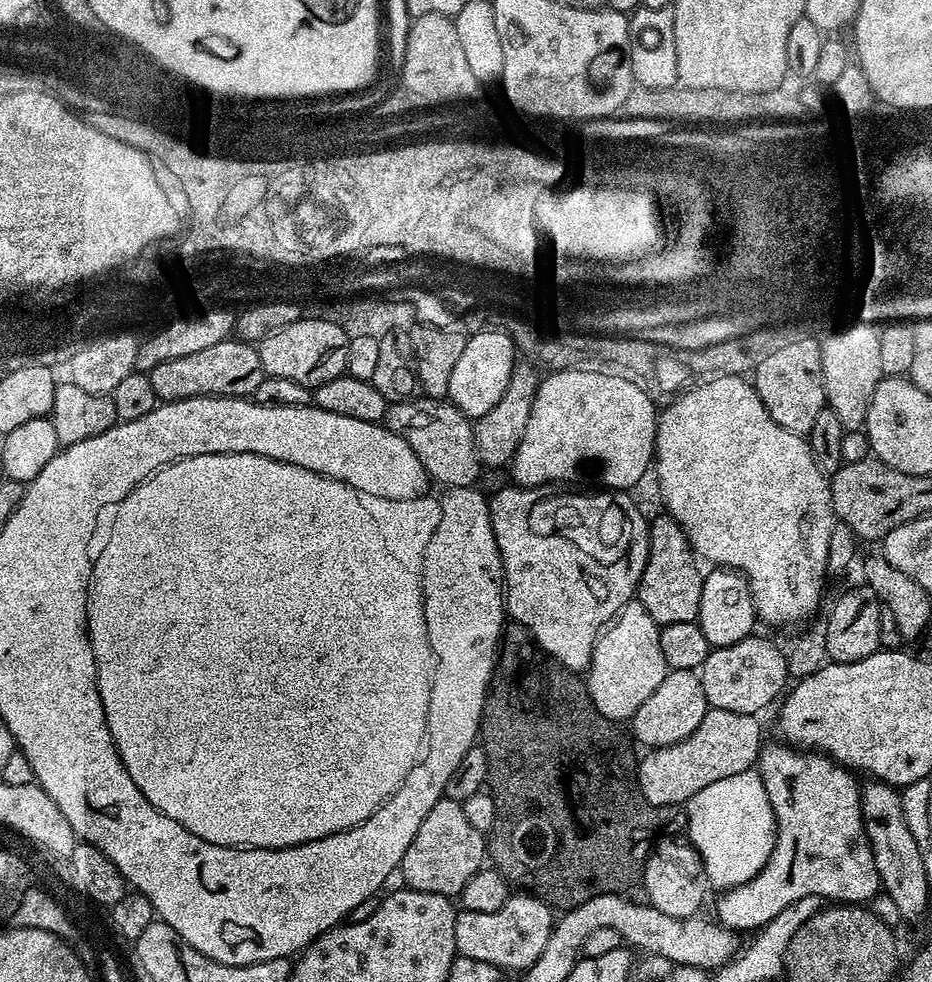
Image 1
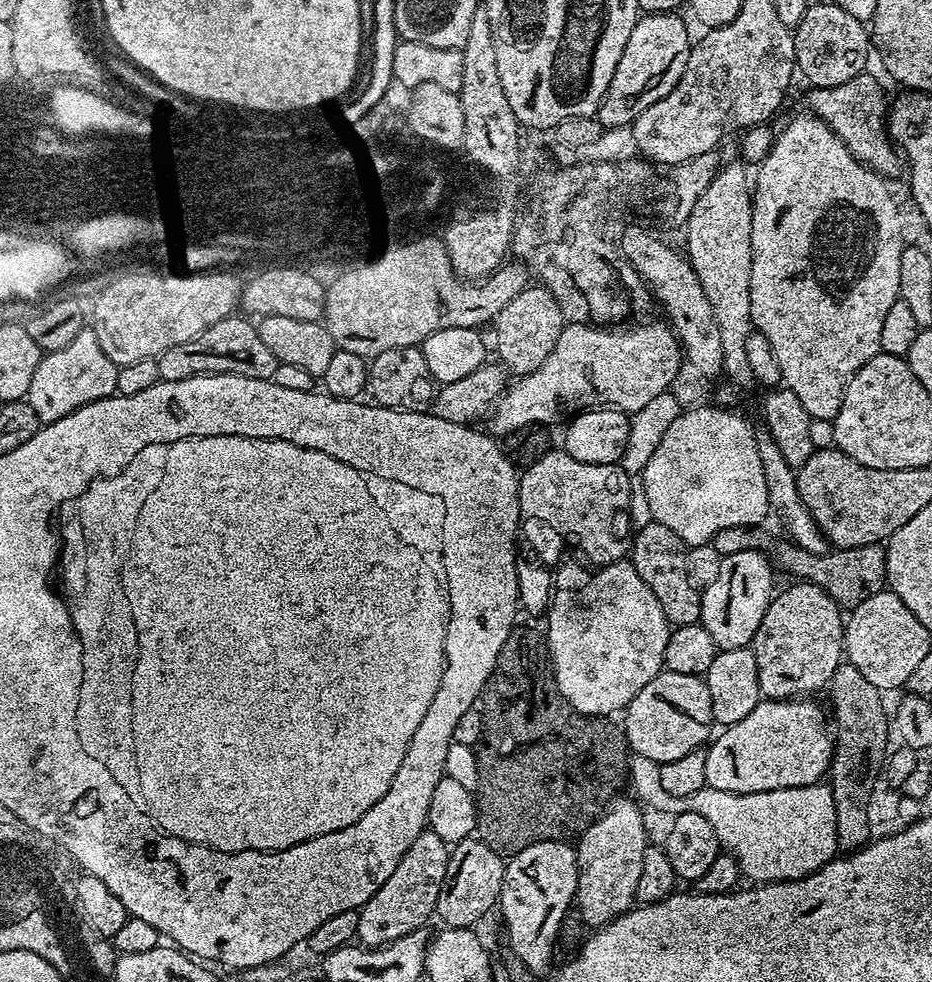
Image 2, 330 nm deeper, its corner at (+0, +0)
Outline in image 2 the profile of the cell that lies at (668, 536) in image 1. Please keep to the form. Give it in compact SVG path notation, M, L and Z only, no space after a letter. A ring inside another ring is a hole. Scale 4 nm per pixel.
M650 523L639 529L630 540L630 559L634 570L654 590L662 614L666 614L669 625L694 624L700 619L700 592L686 578L687 551L682 538L674 534L669 527Z

